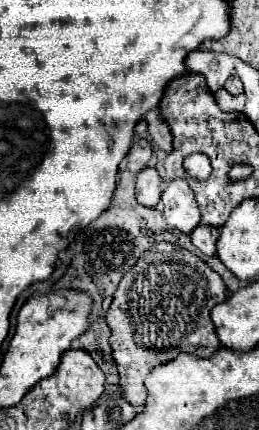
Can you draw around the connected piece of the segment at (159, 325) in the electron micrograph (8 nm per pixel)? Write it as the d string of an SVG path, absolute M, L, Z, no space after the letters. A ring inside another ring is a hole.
M162 242L138 258L136 266L120 280L106 314L112 330L110 348L118 366L118 384L132 406L144 406L144 378L152 368L174 360L182 352L208 358L220 348L210 310L224 300L226 286L222 278L206 262L180 246ZM158 292L166 292L160 294L160 308Z

